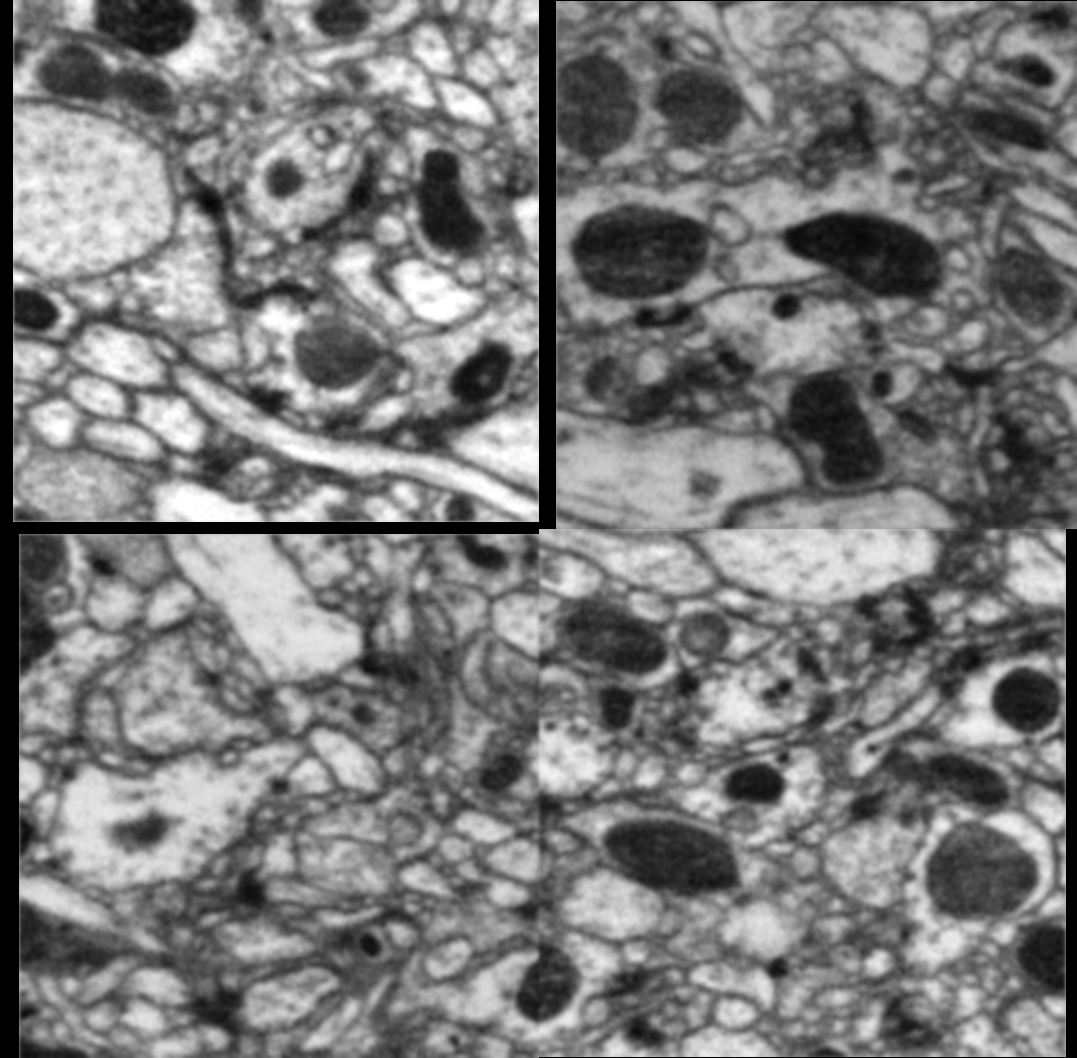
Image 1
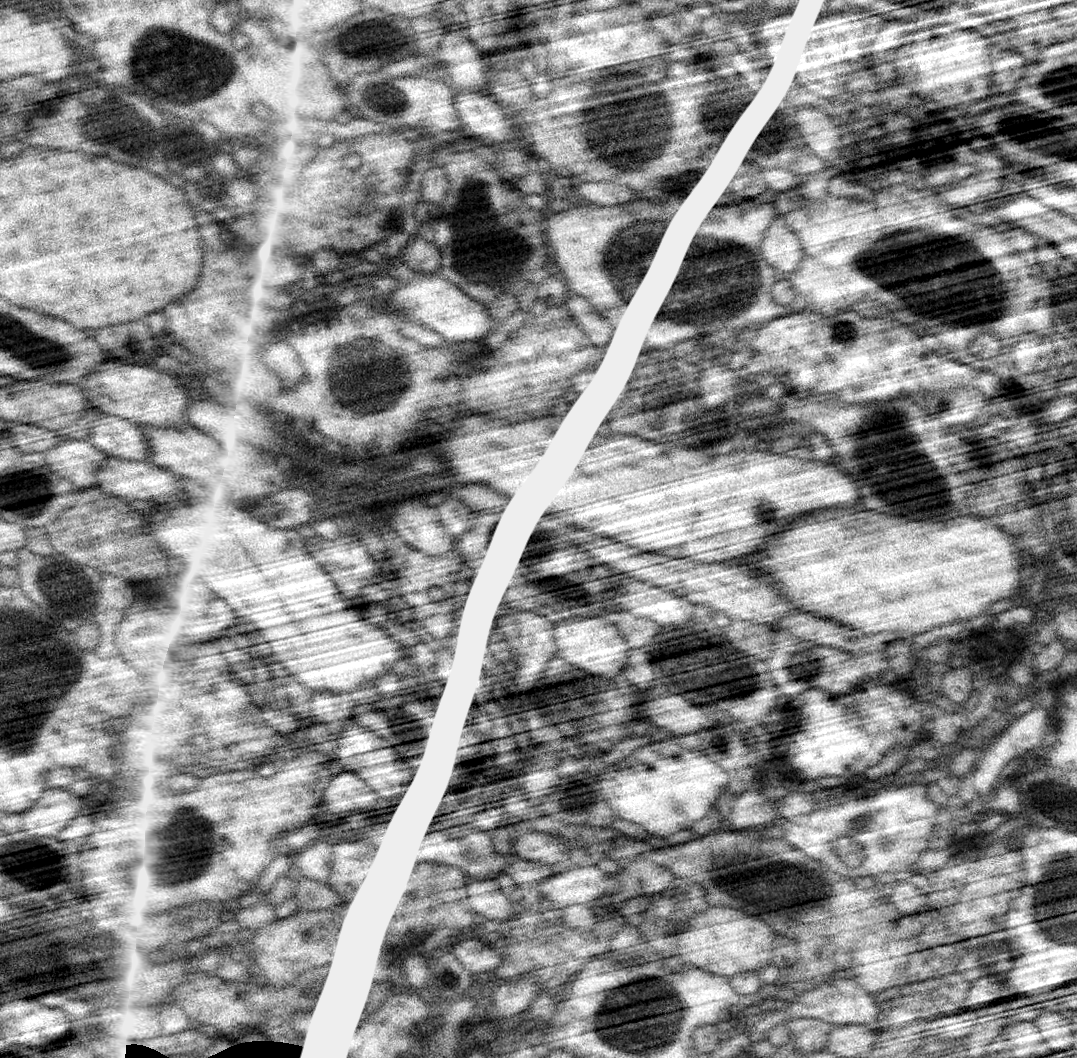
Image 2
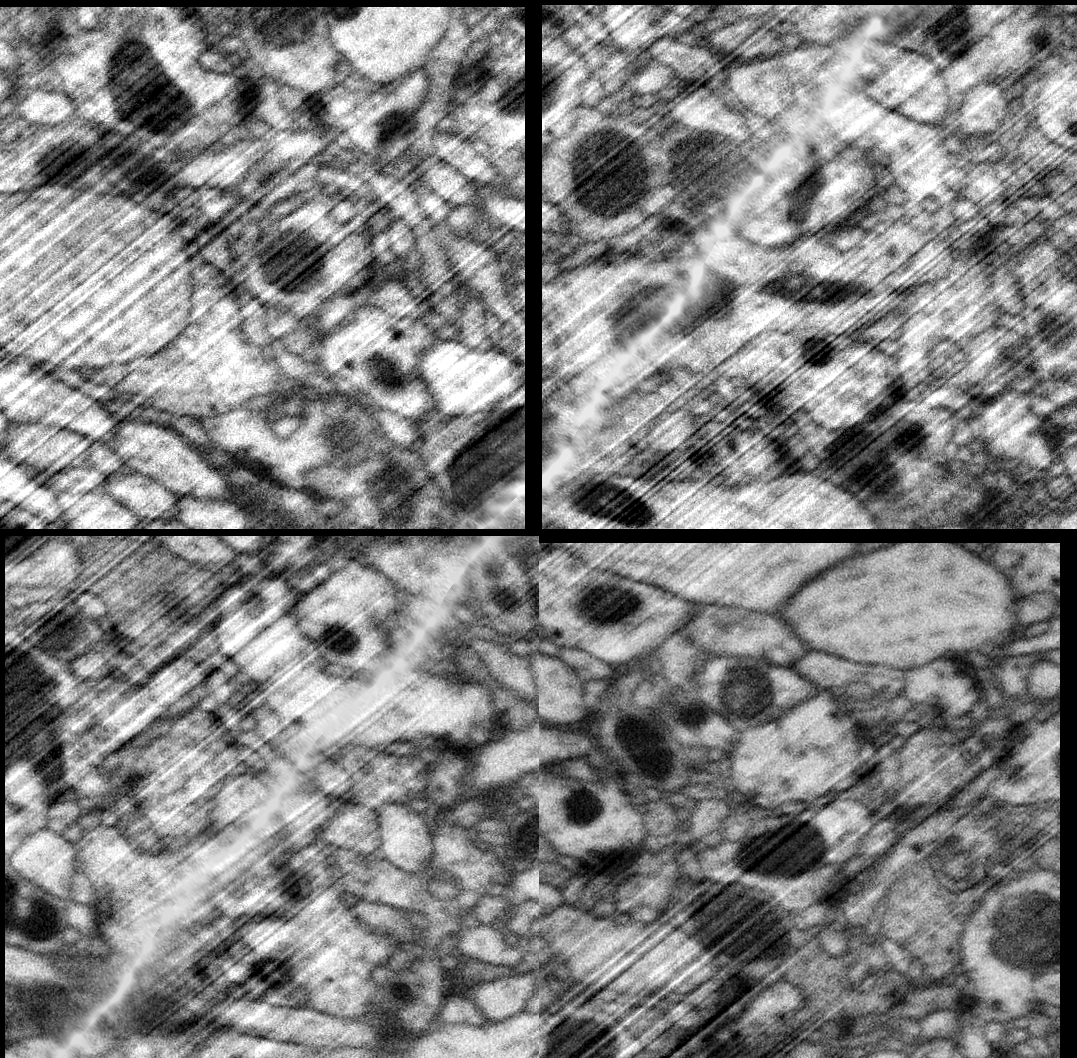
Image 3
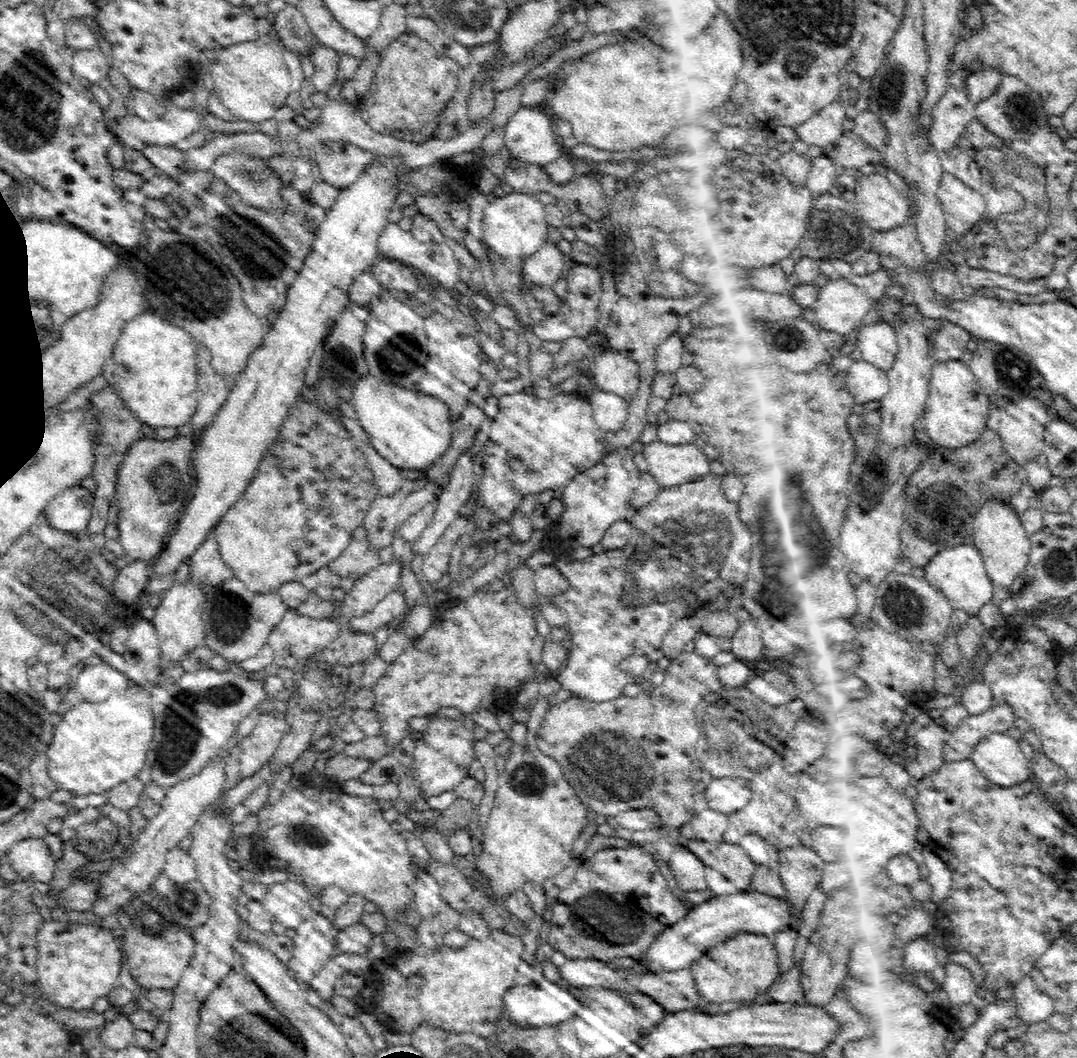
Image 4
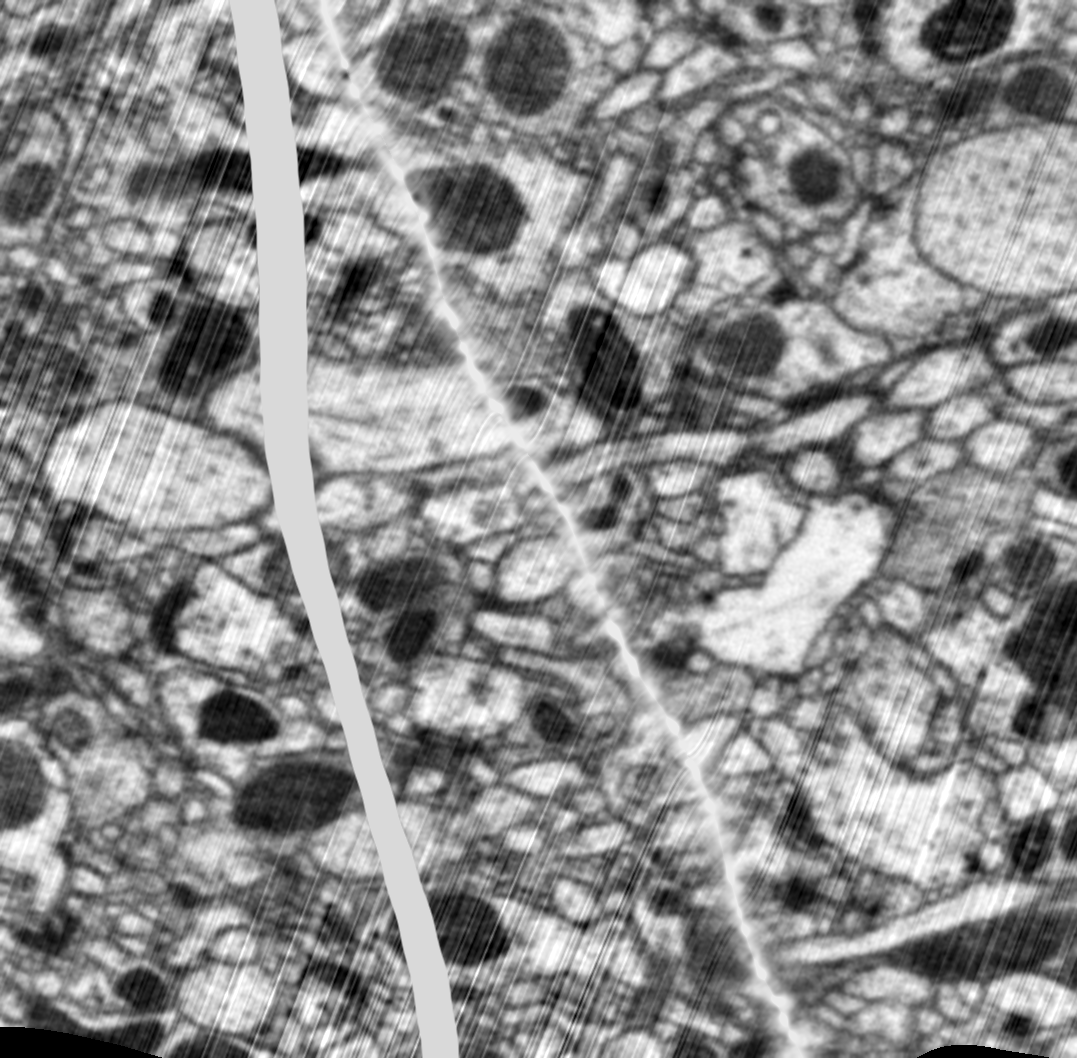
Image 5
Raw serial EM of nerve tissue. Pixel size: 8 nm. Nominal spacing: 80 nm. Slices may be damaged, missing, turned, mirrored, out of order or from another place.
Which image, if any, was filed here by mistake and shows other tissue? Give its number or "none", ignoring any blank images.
4

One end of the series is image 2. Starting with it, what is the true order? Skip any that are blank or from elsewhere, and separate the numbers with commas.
2, 1, 5, 3

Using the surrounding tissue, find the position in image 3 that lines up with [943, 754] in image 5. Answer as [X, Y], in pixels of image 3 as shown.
[132, 825]

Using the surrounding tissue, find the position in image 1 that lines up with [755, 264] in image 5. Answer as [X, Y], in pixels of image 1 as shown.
[336, 271]

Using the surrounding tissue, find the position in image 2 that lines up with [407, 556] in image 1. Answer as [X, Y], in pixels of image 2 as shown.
[444, 570]

